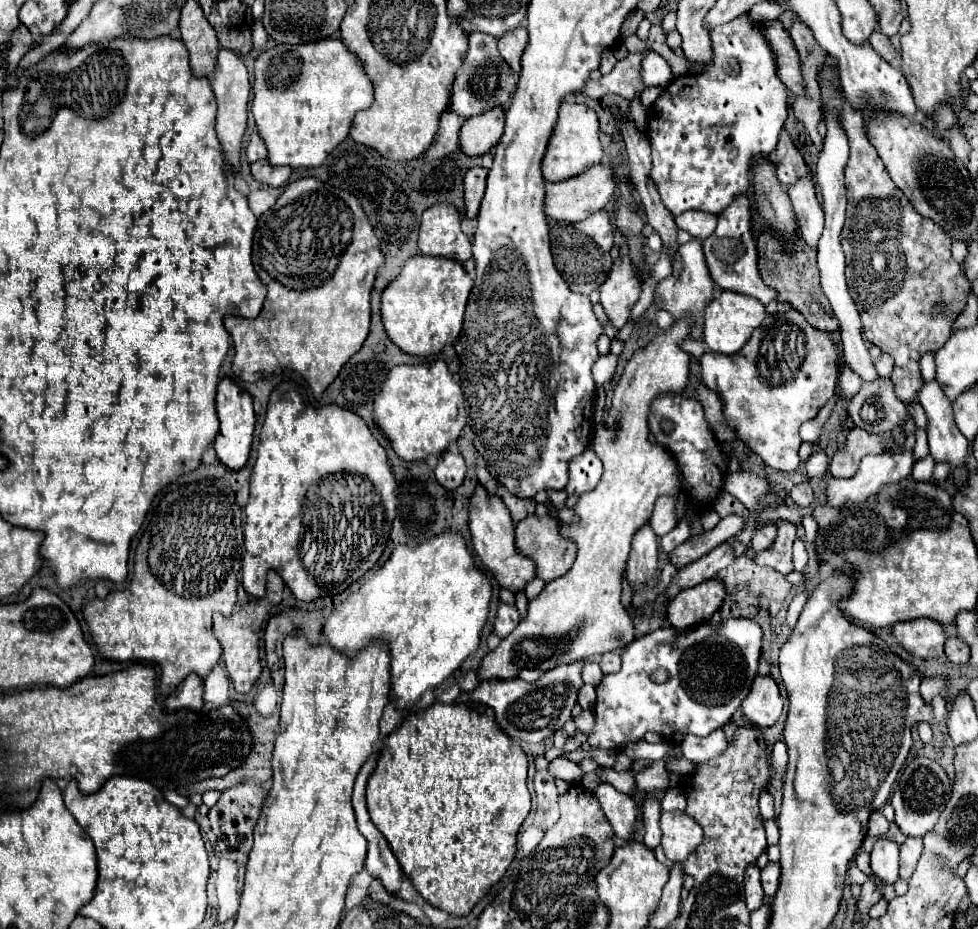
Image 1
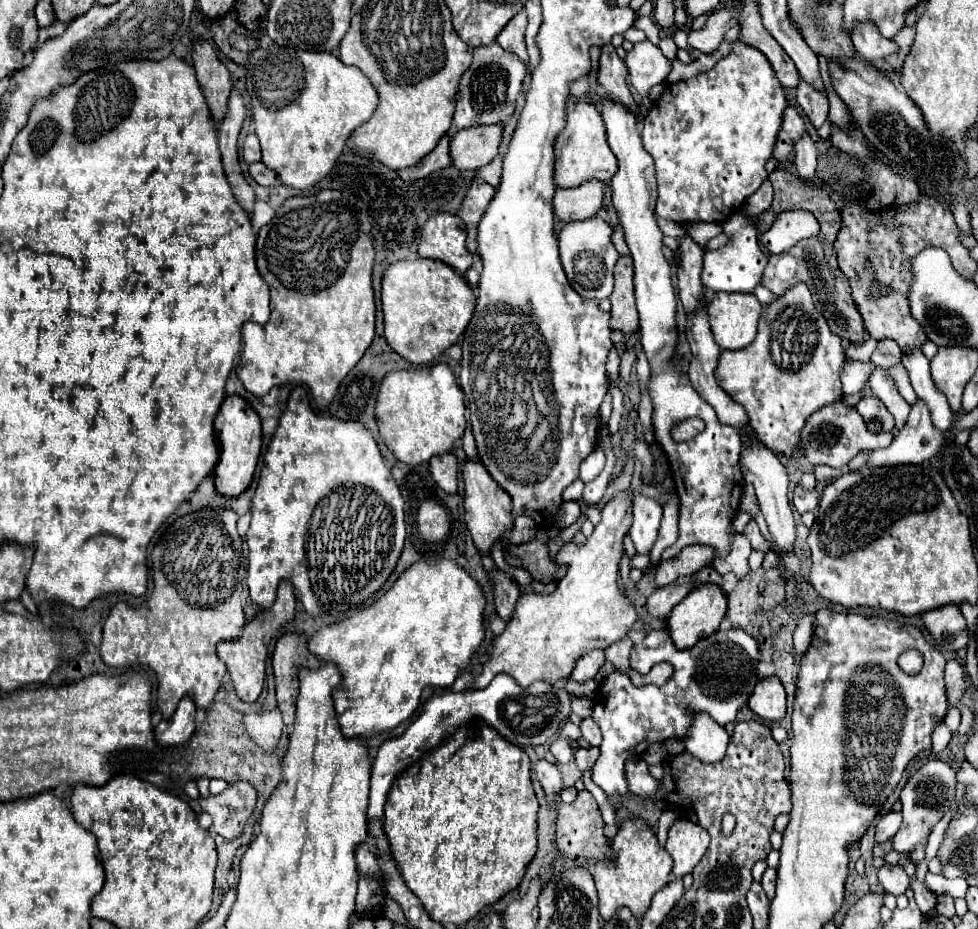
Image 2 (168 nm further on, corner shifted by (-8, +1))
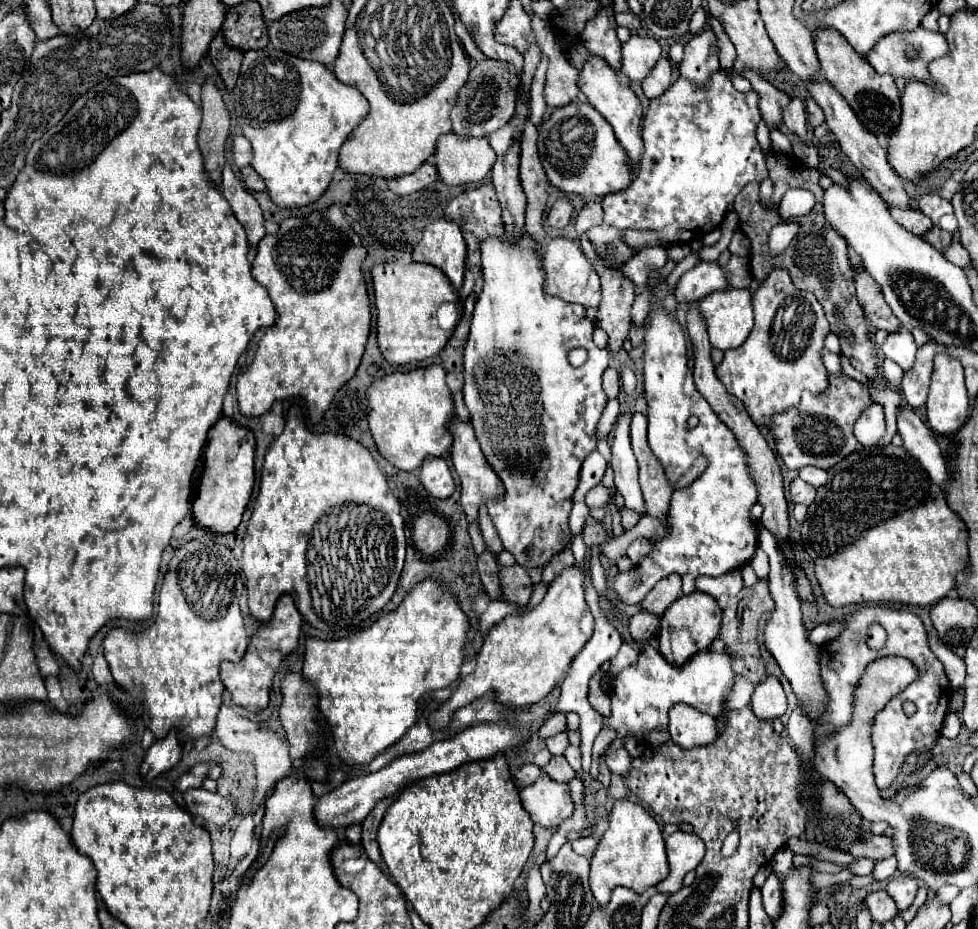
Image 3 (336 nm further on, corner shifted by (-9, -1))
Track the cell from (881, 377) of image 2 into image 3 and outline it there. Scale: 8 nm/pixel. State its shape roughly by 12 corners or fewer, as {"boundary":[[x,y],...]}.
{"boundary":[[908,407],[898,433],[932,483],[946,493],[948,471],[934,433]]}

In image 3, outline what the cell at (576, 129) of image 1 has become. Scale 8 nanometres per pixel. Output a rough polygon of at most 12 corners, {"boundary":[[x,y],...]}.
{"boundary":[[588,103],[538,127],[550,183],[606,197],[636,177],[610,123]]}

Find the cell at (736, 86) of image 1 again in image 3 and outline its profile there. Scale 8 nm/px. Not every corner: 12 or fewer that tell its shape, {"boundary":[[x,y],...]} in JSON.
{"boundary":[[718,71],[650,101],[640,175],[588,229],[622,267],[692,243],[768,177],[758,95]]}

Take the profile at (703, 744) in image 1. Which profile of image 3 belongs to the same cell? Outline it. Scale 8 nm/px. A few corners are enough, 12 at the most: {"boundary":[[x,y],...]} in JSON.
{"boundary":[[684,703],[668,711],[668,733],[684,749],[708,745],[716,719]]}

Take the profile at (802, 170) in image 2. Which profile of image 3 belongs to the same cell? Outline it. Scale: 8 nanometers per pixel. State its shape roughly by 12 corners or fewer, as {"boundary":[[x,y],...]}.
{"boundary":[[800,97],[782,109],[784,123],[808,143],[806,111]]}

